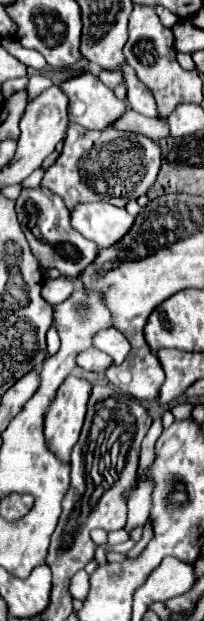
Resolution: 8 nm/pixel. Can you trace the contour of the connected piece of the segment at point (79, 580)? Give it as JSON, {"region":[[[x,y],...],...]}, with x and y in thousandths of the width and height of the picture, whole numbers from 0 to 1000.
{"region":[[[382,919],[343,936],[343,955],[353,955],[363,965],[412,968],[422,958],[431,958],[431,945],[441,945],[441,936],[431,936],[431,923],[422,919]]]}

